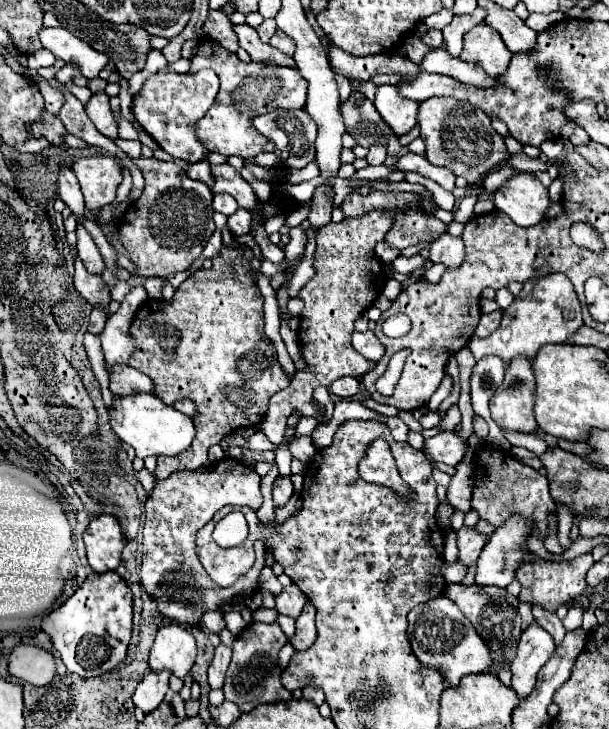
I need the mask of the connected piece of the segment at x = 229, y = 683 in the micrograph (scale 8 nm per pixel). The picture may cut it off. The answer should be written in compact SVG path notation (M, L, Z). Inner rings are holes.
M272 622L272 624L250 624L234 642L232 646L232 662L226 672L226 682L224 682L224 694L230 702L234 702L242 712L248 712L256 708L258 704L266 702L280 702L280 700L292 700L292 692L288 692L280 684L280 666L278 666L278 652L280 648L288 642L286 634L282 628Z

